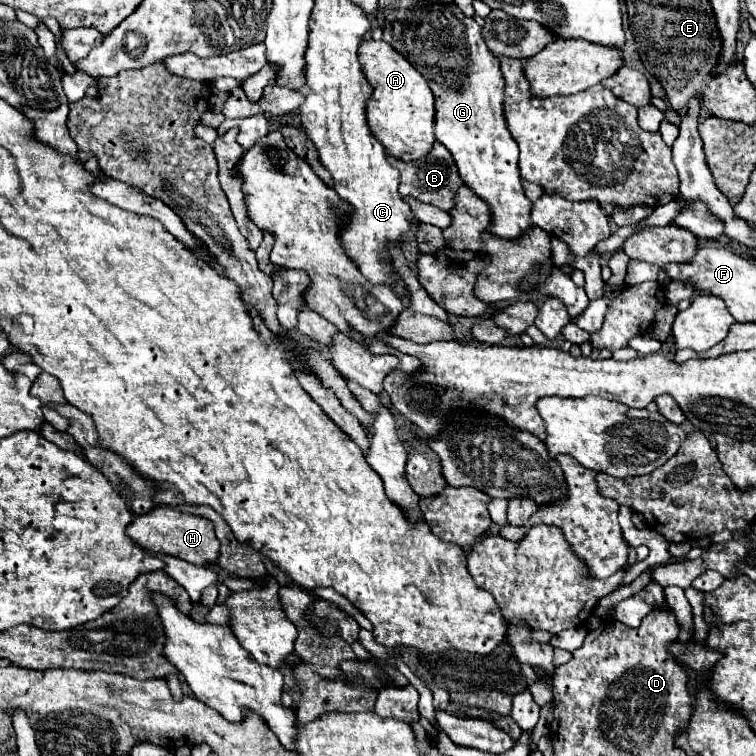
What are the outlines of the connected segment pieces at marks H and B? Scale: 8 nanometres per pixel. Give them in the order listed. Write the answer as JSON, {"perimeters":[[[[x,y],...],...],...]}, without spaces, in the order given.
{"perimeters":[[[[155,506],[145,514],[135,514],[133,522],[127,526],[127,536],[153,554],[171,554],[187,560],[191,564],[207,566],[207,562],[217,562],[219,540],[215,536],[213,524],[201,516],[181,512],[169,506]]],[[[435,142],[433,146],[435,150],[429,152],[425,158],[419,158],[417,162],[401,162],[397,158],[391,158],[389,156],[389,164],[397,170],[401,170],[401,184],[399,184],[399,190],[403,196],[413,196],[421,202],[427,202],[427,204],[433,204],[441,210],[451,210],[453,208],[453,196],[457,192],[459,186],[463,186],[463,180],[459,178],[459,172],[457,172],[457,166],[453,162],[453,156],[449,154],[449,150],[441,144],[441,142]]]]}

